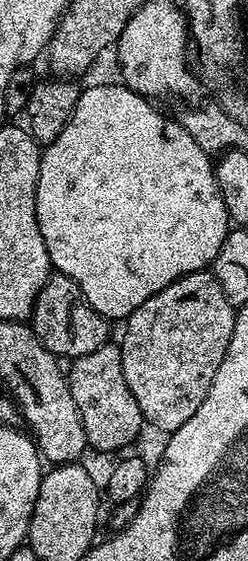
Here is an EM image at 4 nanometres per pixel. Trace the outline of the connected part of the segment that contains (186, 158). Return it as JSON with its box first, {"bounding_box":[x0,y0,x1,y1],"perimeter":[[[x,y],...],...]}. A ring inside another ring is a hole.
{"bounding_box":[36,86,230,320],"perimeter":[[[84,86],[78,96],[78,104],[74,108],[72,118],[62,128],[58,140],[43,147],[40,155],[40,171],[38,172],[38,192],[36,193],[36,215],[38,228],[42,232],[42,240],[46,240],[46,252],[50,256],[53,267],[59,273],[70,276],[74,284],[78,284],[80,296],[94,308],[102,317],[115,320],[126,320],[150,296],[162,292],[170,284],[174,284],[182,276],[193,274],[199,270],[208,270],[212,261],[218,256],[222,244],[230,229],[228,209],[222,200],[222,192],[218,192],[218,180],[213,159],[197,142],[190,137],[190,132],[180,126],[175,117],[167,118],[155,110],[153,103],[129,86]]]}

